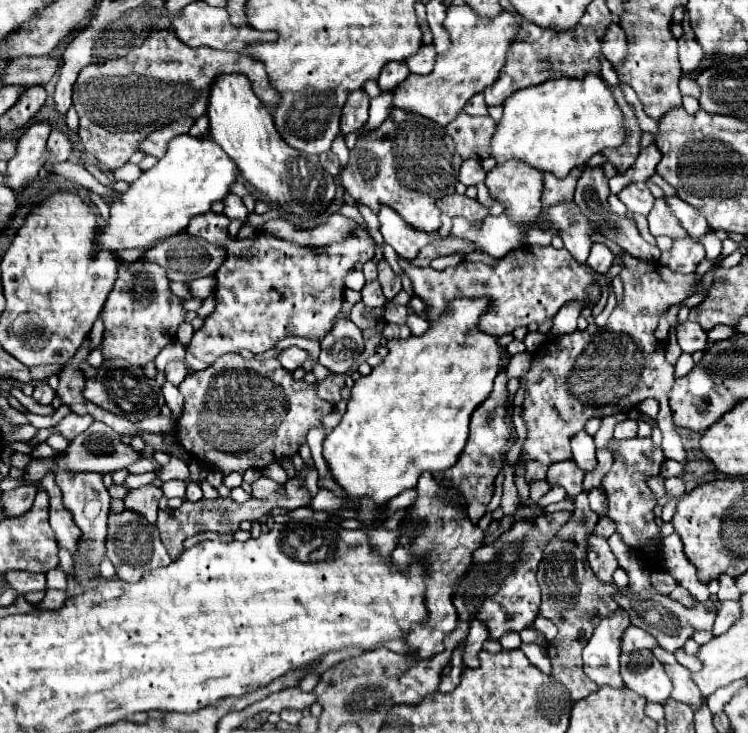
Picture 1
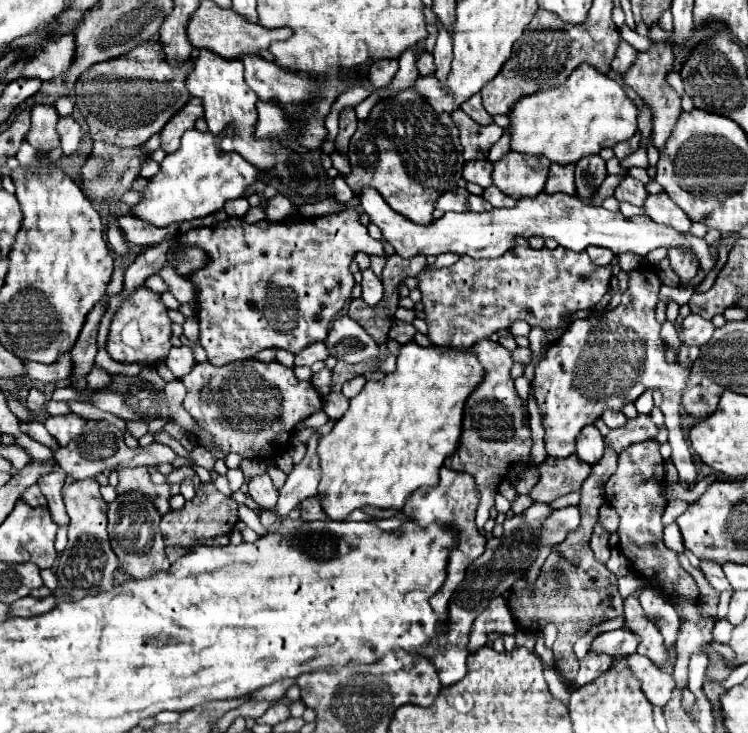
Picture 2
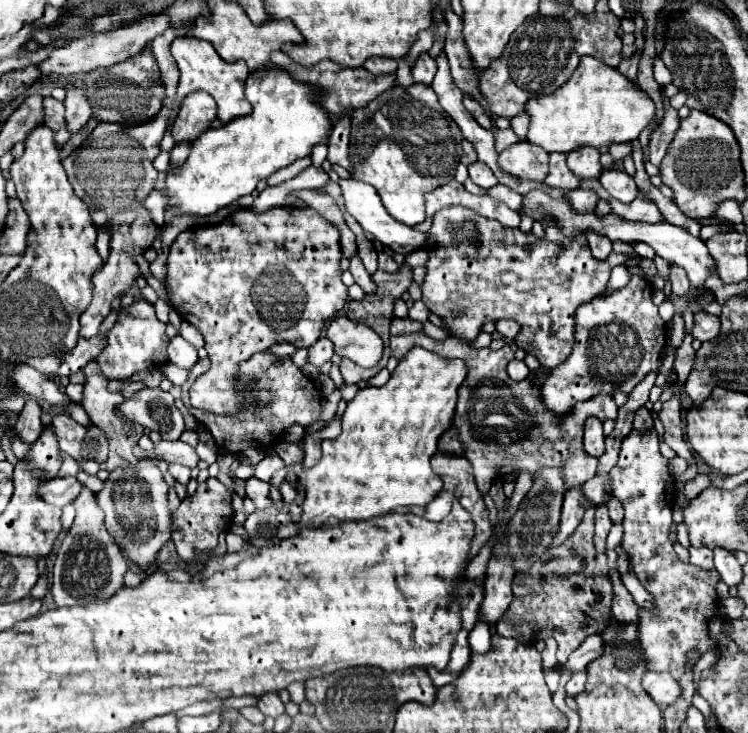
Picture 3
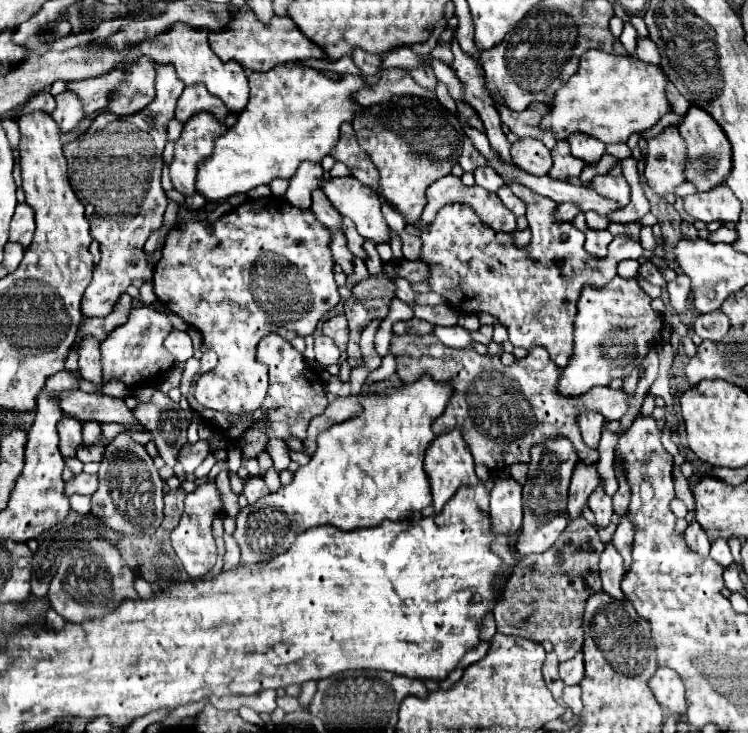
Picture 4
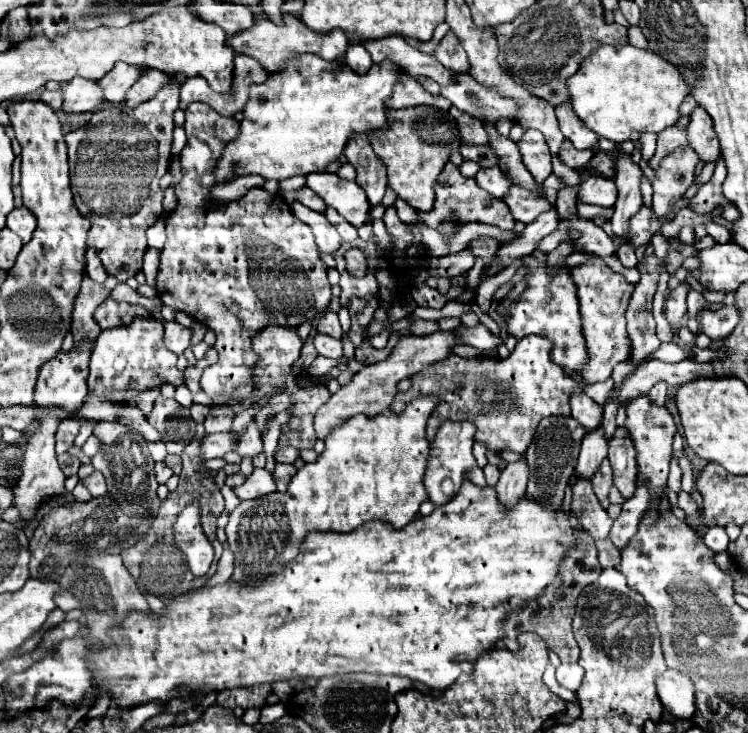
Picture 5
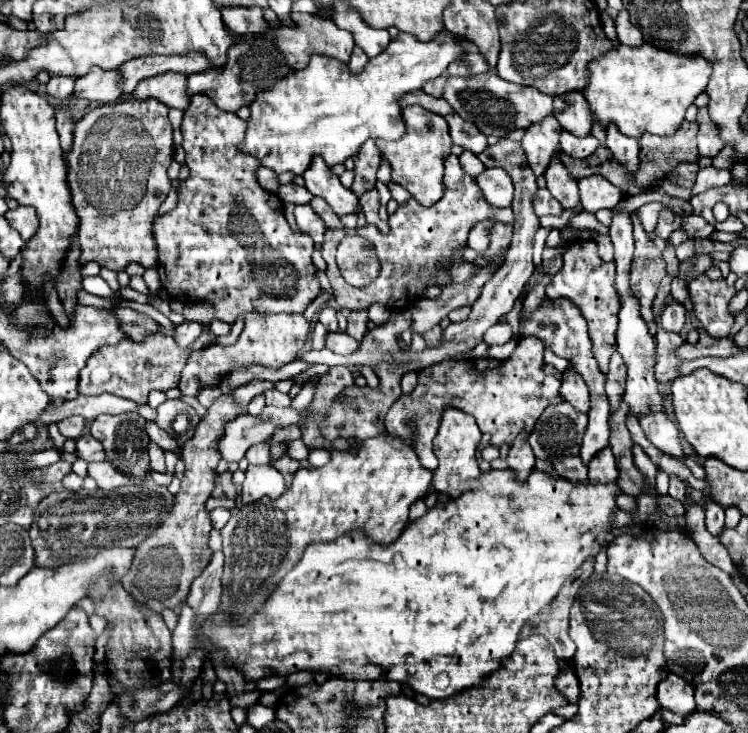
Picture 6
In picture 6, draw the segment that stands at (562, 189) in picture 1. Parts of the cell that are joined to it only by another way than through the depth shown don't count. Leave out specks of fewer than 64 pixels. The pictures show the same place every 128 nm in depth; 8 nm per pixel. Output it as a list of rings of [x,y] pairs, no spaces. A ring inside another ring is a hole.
[[[570,132],[560,134],[560,148],[562,148],[562,152],[566,152],[566,154],[570,154],[574,158],[586,158],[598,146],[600,146],[600,142],[592,134],[582,136],[582,138],[580,136],[572,136]]]

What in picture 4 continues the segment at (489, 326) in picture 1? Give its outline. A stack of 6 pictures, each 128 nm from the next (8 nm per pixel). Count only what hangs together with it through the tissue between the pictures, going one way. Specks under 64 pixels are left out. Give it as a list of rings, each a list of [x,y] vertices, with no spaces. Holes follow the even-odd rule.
[[[522,184],[509,185],[513,193],[526,202],[526,214],[528,220],[532,220],[532,242],[526,248],[516,248],[512,244],[512,236],[504,232],[494,232],[492,228],[484,226],[480,218],[474,214],[472,208],[464,204],[450,204],[444,206],[436,220],[430,224],[430,228],[422,234],[422,254],[420,258],[426,260],[432,266],[430,286],[434,292],[442,294],[452,308],[460,308],[462,312],[486,312],[496,316],[510,334],[510,342],[520,348],[532,348],[532,346],[544,346],[550,354],[550,360],[564,368],[568,360],[572,358],[574,348],[574,318],[576,318],[576,302],[580,298],[582,286],[600,286],[600,274],[604,272],[604,284],[608,284],[616,276],[618,262],[626,258],[640,258],[644,254],[644,248],[640,240],[634,240],[630,234],[616,236],[612,240],[612,252],[608,258],[594,258],[588,254],[584,246],[584,234],[576,230],[572,224],[564,222],[564,226],[556,224],[552,214],[556,210],[556,204],[548,200],[546,196],[534,194],[530,188],[524,188]]]

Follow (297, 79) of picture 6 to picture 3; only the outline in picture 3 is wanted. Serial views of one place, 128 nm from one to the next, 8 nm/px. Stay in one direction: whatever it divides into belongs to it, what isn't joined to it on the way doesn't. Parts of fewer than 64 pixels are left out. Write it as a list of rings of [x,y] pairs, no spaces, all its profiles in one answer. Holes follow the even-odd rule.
[[[282,68],[250,72],[246,98],[252,104],[252,114],[236,118],[218,130],[206,130],[194,140],[184,166],[176,172],[172,166],[168,168],[166,188],[162,192],[170,196],[168,206],[176,208],[178,216],[208,216],[218,208],[230,206],[240,196],[252,194],[260,180],[310,156],[312,148],[326,142],[332,132],[332,120],[328,112],[320,108],[320,100],[312,100],[312,88],[296,84]]]

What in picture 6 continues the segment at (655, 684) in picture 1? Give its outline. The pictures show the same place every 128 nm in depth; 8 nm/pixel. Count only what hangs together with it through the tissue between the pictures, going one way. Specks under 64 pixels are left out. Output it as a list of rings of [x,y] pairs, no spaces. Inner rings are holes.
[[[668,674],[668,678],[664,678],[658,684],[656,696],[658,696],[658,702],[662,708],[668,708],[680,716],[688,716],[690,712],[696,710],[692,684],[688,684],[684,678],[680,678],[676,674]]]

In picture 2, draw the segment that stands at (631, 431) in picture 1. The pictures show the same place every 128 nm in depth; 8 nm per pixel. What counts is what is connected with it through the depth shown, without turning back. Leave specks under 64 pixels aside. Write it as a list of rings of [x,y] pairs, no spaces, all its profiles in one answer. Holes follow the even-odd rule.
[[[604,410],[602,416],[600,416],[610,428],[620,428],[626,424],[626,416],[622,412],[616,412],[616,410]]]

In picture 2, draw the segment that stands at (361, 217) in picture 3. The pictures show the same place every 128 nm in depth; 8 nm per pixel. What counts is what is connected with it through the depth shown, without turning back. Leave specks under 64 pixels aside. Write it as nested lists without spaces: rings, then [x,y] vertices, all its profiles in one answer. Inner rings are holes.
[[[362,188],[356,194],[362,212],[368,214],[370,222],[376,224],[382,230],[382,236],[386,242],[390,242],[396,250],[398,256],[402,258],[412,258],[418,254],[444,254],[444,252],[456,252],[456,254],[466,254],[472,258],[498,258],[506,250],[514,246],[514,238],[530,238],[530,236],[542,236],[542,238],[554,238],[560,246],[582,252],[586,246],[604,246],[610,248],[614,254],[622,252],[634,252],[640,256],[646,256],[650,250],[656,250],[660,246],[670,248],[684,248],[688,252],[690,244],[684,234],[676,232],[674,228],[668,228],[664,224],[656,224],[648,220],[648,216],[632,216],[624,218],[620,212],[608,212],[606,208],[596,208],[584,204],[576,196],[566,196],[566,194],[546,194],[540,192],[540,196],[528,198],[528,200],[518,200],[514,208],[494,208],[492,212],[446,212],[442,218],[434,220],[428,226],[414,224],[406,220],[404,216],[398,216],[388,208],[384,198],[374,190],[374,188]]]

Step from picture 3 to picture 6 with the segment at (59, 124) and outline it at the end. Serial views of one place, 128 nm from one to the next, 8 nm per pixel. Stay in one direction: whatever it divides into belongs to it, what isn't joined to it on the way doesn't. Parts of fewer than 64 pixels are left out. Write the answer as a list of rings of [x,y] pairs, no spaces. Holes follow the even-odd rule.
[[[92,68],[88,74],[76,80],[74,94],[86,100],[96,100],[102,104],[112,104],[122,96],[120,70]]]

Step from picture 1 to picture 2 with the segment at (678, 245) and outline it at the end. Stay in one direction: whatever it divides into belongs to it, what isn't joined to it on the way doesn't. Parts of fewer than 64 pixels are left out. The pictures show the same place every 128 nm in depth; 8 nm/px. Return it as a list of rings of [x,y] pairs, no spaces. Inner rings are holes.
[[[672,248],[668,252],[668,260],[670,260],[670,266],[672,270],[678,274],[682,286],[686,286],[698,272],[698,262],[694,256],[688,256],[682,252],[682,248]]]

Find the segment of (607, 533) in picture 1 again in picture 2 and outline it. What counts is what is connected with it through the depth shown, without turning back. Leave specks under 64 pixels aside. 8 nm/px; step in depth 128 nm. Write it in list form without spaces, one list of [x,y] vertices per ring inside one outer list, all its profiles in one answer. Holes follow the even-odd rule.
[[[602,504],[602,506],[600,506],[600,518],[598,518],[598,522],[612,534],[612,532],[616,532],[616,528],[618,528],[620,516],[616,516],[616,510],[614,510],[610,504]]]

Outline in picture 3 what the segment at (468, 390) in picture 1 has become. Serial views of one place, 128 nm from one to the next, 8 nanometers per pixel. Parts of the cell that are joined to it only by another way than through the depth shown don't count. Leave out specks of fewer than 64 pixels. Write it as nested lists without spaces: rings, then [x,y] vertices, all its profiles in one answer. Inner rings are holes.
[[[412,348],[384,386],[362,388],[356,398],[348,402],[342,420],[342,434],[334,440],[322,440],[322,460],[316,466],[303,468],[301,464],[295,464],[286,467],[295,470],[298,476],[296,488],[304,490],[304,500],[300,502],[302,520],[292,522],[288,510],[290,504],[286,502],[280,502],[280,510],[276,510],[276,504],[266,510],[256,510],[244,522],[244,530],[250,536],[248,546],[264,548],[280,544],[284,538],[294,536],[294,532],[298,532],[300,528],[320,526],[326,518],[370,520],[376,516],[390,514],[402,506],[426,506],[432,496],[436,496],[436,492],[440,492],[442,488],[442,480],[430,468],[430,456],[436,454],[440,434],[452,424],[456,390],[466,378],[466,372],[468,368],[462,360],[444,360],[428,350]]]

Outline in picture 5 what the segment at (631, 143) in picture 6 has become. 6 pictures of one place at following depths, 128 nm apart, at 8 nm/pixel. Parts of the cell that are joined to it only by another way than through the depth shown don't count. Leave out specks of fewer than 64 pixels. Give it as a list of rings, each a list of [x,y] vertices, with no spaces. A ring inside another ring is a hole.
[[[618,148],[614,150],[614,160],[616,160],[614,182],[618,188],[618,200],[614,204],[612,230],[614,230],[614,236],[622,240],[624,232],[628,232],[628,220],[642,208],[640,180],[644,172],[638,164],[632,162],[630,154],[622,154]],[[624,240],[624,244],[618,246],[618,250],[616,250],[616,258],[622,262],[624,268],[634,268],[634,266],[636,266],[634,248],[632,248],[632,244],[628,244],[628,240]]]

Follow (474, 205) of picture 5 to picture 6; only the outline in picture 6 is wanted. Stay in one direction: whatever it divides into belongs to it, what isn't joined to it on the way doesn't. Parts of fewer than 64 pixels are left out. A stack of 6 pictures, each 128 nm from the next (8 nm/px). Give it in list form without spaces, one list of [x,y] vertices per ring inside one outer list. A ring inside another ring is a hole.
[[[454,154],[446,156],[444,168],[446,168],[444,170],[444,196],[436,204],[424,208],[422,204],[416,204],[416,200],[412,200],[412,198],[408,202],[400,204],[400,208],[388,218],[390,234],[386,234],[386,236],[380,234],[380,230],[374,224],[364,224],[364,226],[350,230],[354,234],[368,238],[374,244],[376,256],[380,260],[380,275],[364,288],[354,288],[348,284],[334,286],[336,304],[346,306],[354,312],[364,312],[364,310],[368,310],[368,306],[372,306],[376,302],[388,310],[396,310],[396,308],[404,308],[412,300],[416,300],[424,288],[428,288],[430,284],[434,284],[438,280],[440,272],[448,274],[450,282],[464,282],[464,280],[468,280],[468,276],[480,272],[482,266],[466,262],[462,258],[454,260],[450,266],[442,266],[440,256],[448,254],[456,248],[466,248],[468,230],[480,220],[492,219],[494,222],[507,223],[511,221],[512,223],[514,221],[512,208],[509,208],[511,211],[508,215],[508,211],[506,211],[508,209],[490,206],[484,200],[480,186],[476,184],[476,178],[462,170],[458,156],[454,156]]]

